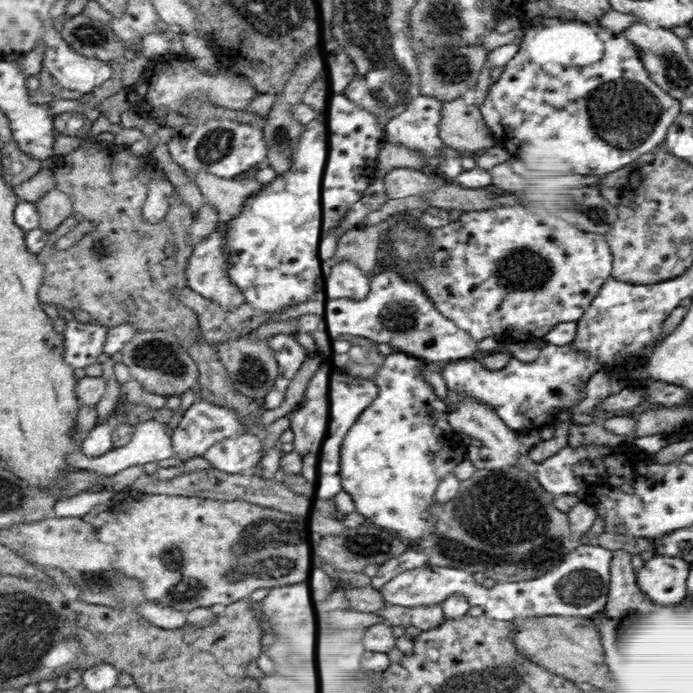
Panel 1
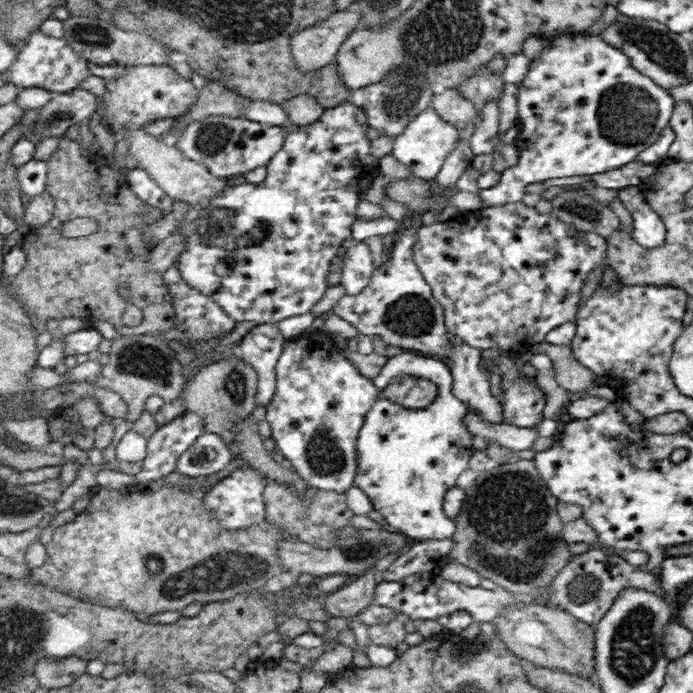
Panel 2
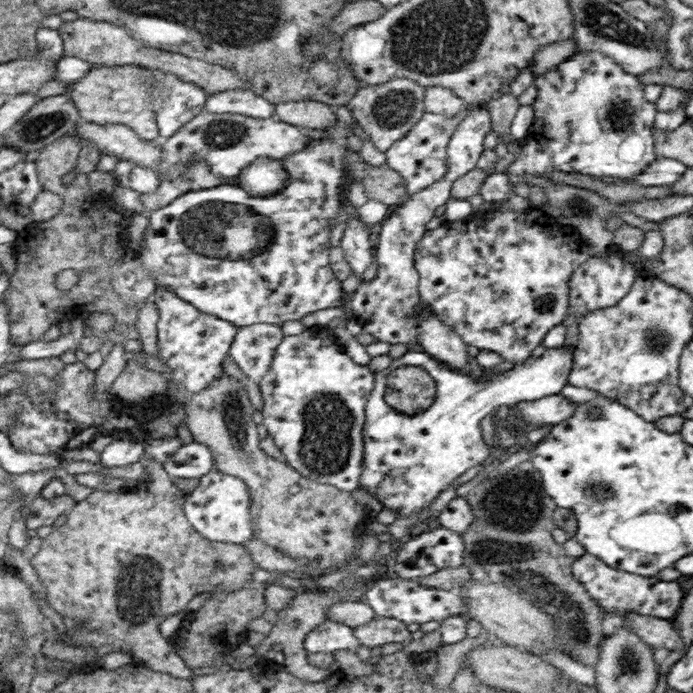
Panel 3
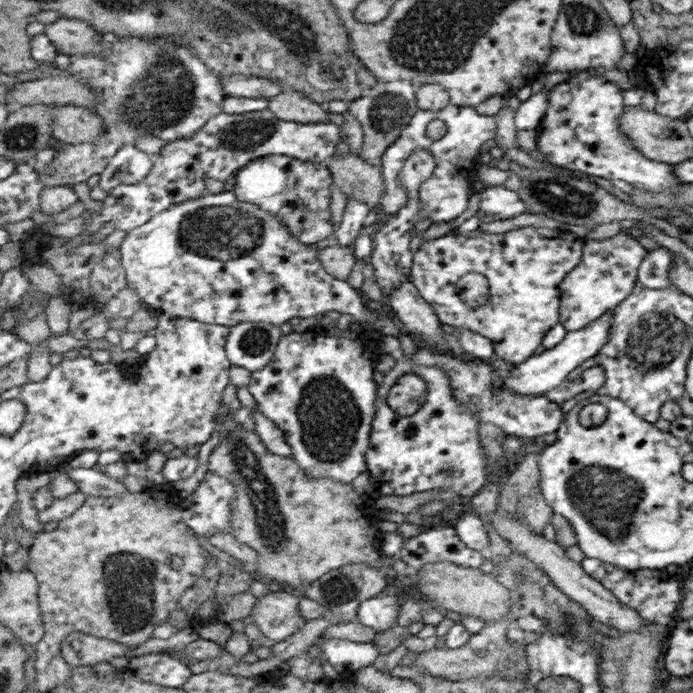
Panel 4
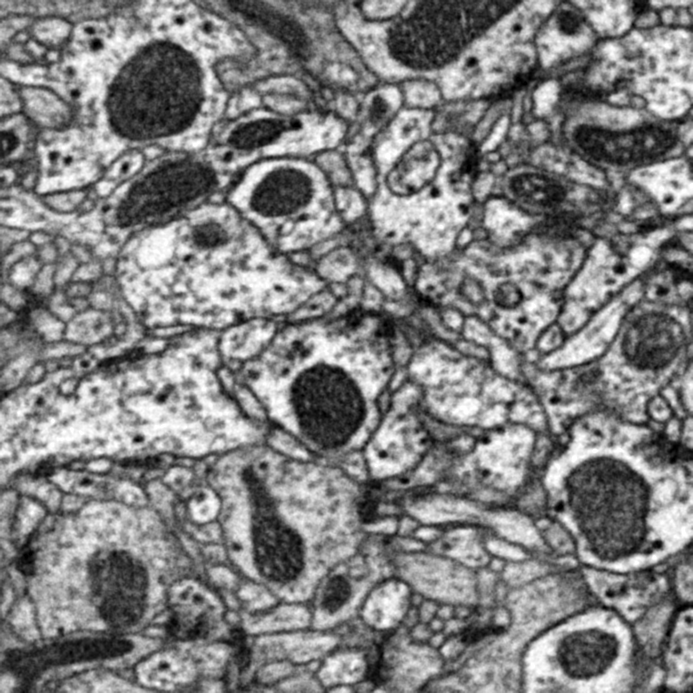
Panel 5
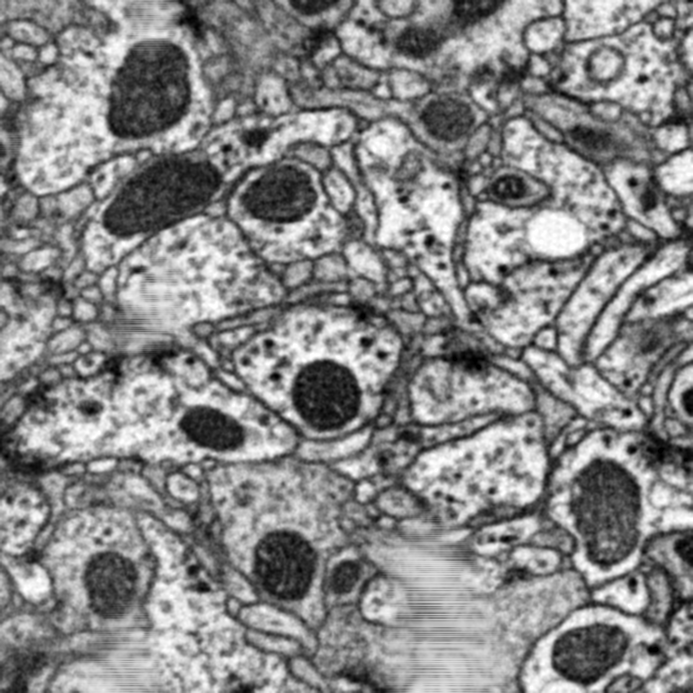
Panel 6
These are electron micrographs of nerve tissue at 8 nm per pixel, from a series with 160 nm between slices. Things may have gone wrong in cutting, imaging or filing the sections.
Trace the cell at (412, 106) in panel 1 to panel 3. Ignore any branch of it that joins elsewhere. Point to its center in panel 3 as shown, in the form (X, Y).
(421, 158)

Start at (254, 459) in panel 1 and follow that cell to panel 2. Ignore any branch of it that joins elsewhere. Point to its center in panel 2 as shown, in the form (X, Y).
(209, 455)

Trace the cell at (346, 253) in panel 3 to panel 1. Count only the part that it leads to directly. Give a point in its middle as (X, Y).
(346, 281)

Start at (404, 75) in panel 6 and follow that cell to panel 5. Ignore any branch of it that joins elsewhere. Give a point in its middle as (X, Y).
(422, 94)

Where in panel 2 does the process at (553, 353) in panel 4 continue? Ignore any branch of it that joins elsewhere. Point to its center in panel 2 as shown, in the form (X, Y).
(416, 444)

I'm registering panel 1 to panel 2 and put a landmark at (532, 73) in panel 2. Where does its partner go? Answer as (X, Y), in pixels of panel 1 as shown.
(526, 73)

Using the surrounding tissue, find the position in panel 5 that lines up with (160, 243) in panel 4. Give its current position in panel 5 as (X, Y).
(160, 243)

